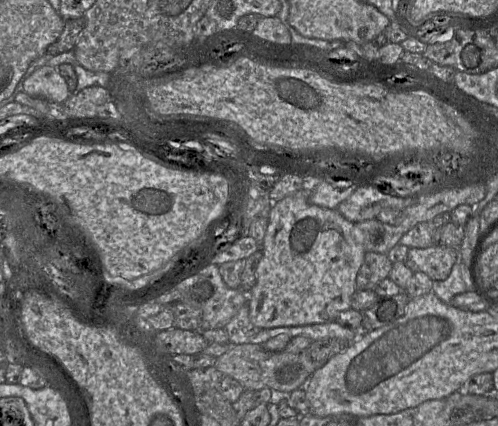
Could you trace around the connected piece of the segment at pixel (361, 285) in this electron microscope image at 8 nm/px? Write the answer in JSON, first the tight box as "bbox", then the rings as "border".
{"bbox":[356,252,392,290],"border":[[[366,252],[356,277],[356,290],[374,290],[382,280],[389,277],[392,265],[387,254]]]}

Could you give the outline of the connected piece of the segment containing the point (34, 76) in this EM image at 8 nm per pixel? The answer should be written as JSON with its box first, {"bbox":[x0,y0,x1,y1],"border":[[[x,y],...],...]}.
{"bbox":[23,65,72,104],"border":[[[49,65],[36,69],[26,78],[23,91],[34,98],[45,98],[58,104],[63,104],[72,94],[58,67]]]}

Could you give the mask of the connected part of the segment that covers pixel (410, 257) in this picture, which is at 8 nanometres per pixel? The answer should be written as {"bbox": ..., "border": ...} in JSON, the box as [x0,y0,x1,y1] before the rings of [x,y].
{"bbox":[405,245,459,281],"border":[[[432,245],[428,248],[409,248],[405,264],[413,272],[423,272],[433,281],[448,278],[458,259],[459,248]]]}

